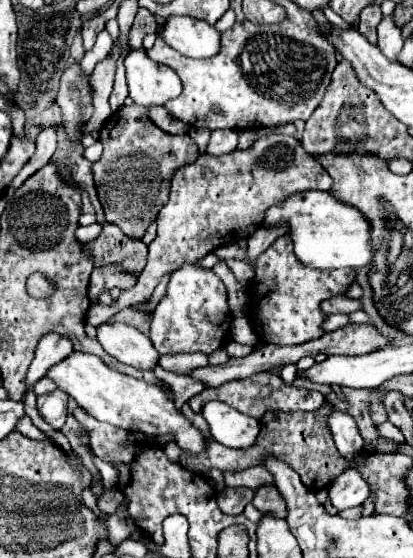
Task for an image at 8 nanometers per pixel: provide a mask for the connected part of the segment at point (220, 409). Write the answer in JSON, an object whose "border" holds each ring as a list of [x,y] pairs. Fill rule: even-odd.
{"border":[[[210,401],[202,409],[204,419],[210,425],[210,435],[224,447],[248,449],[256,443],[260,433],[260,421],[248,417],[220,401]]]}

